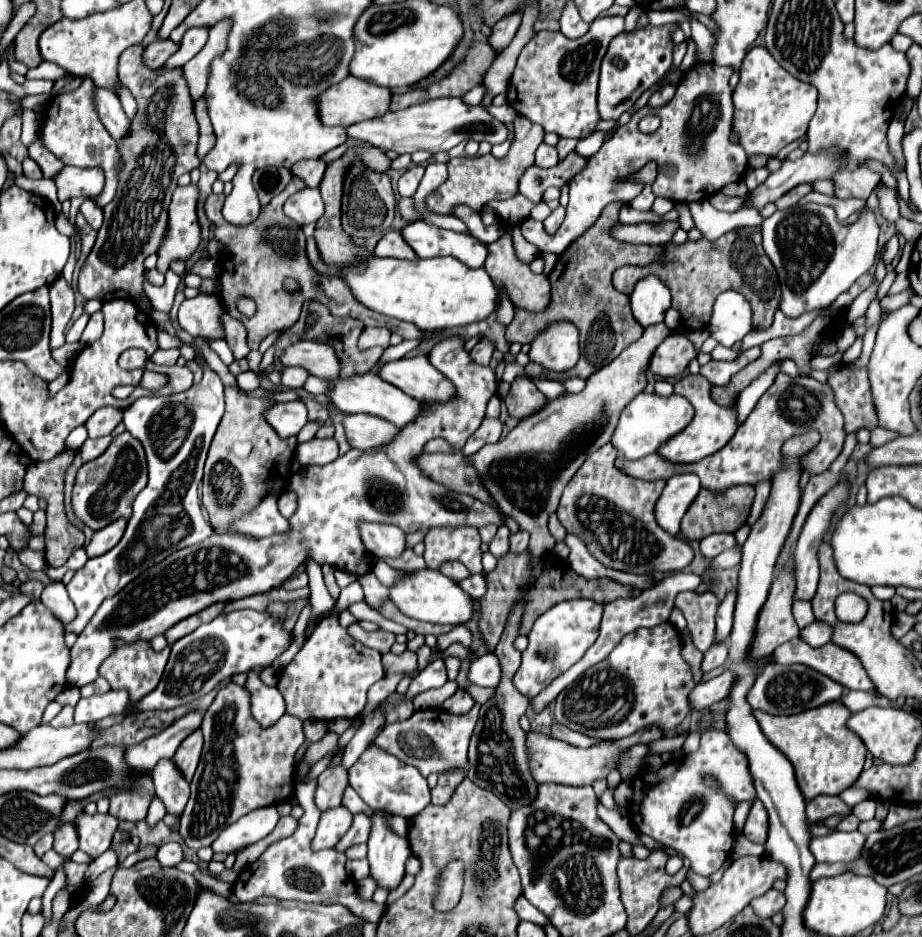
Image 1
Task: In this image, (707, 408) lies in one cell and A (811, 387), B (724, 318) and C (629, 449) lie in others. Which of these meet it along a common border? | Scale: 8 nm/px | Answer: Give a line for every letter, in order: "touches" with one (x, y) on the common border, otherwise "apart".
A: touches (700, 459)
B: apart
C: touches (687, 424)

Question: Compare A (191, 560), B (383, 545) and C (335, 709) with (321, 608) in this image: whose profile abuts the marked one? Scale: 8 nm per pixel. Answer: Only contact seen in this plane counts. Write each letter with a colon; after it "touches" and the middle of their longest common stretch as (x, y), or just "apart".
A: touches (314, 560)
B: apart
C: touches (318, 623)

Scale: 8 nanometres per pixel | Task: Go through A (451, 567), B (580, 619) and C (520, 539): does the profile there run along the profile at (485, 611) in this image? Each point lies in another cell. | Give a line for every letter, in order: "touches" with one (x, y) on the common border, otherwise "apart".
A: apart
B: touches (562, 601)
C: touches (517, 552)

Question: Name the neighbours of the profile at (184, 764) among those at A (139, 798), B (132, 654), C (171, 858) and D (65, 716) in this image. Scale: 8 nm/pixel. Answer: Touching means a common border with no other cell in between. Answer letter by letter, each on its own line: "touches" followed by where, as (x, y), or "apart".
A: apart
B: apart
C: apart
D: apart

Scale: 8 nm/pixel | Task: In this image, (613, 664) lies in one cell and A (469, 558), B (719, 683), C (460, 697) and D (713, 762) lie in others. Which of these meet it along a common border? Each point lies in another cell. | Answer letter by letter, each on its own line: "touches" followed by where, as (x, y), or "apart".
A: apart
B: touches (689, 696)
C: apart
D: apart

